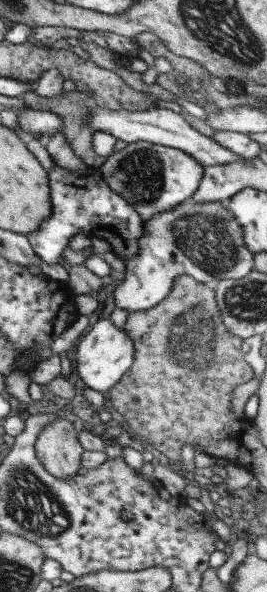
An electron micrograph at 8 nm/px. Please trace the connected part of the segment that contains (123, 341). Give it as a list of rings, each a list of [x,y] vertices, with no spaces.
[[[111,318],[100,319],[78,346],[77,368],[79,376],[87,387],[102,394],[118,385],[137,361],[138,349],[135,341],[124,329],[119,329]]]

